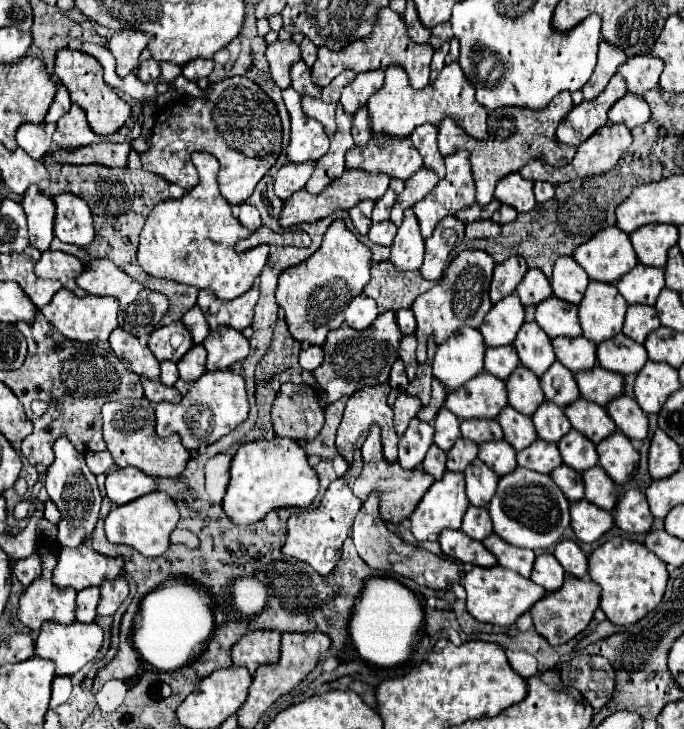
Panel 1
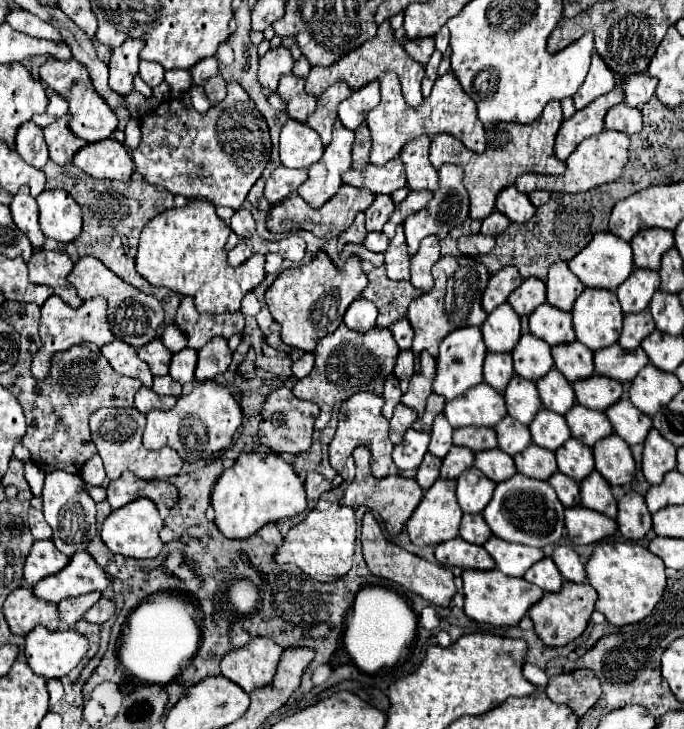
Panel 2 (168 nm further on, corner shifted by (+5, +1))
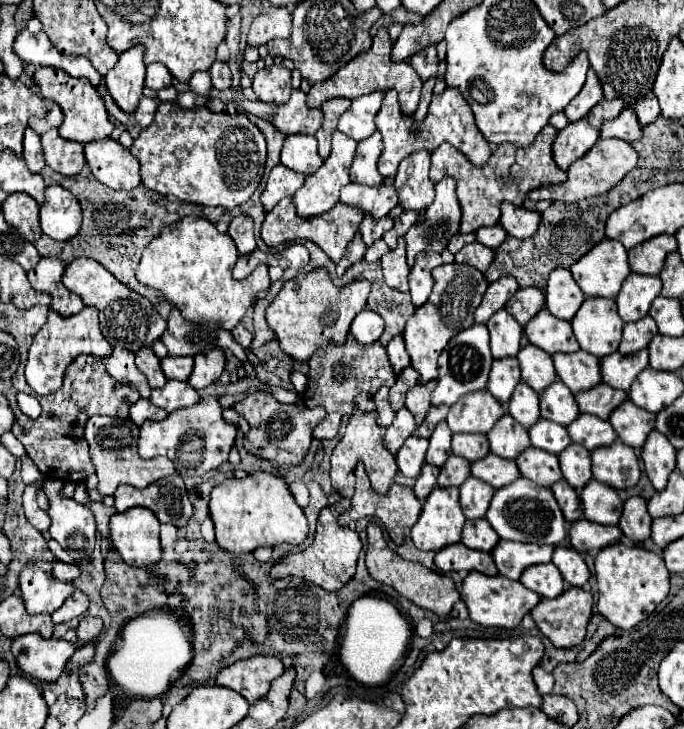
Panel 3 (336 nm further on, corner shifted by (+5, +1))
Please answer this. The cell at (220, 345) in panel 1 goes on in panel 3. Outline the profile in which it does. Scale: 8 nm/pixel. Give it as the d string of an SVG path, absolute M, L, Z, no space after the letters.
M209 350L207 354L197 354L195 356L195 366L189 376L189 384L195 390L201 390L221 376L225 370L225 352L223 350Z

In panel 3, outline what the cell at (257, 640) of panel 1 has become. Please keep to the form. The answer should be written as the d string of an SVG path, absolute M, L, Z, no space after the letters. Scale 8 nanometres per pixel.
M259 654L257 658L245 658L233 662L233 666L225 666L225 670L217 674L217 684L239 692L249 704L253 704L269 692L271 680L281 676L283 670L285 666L279 658Z

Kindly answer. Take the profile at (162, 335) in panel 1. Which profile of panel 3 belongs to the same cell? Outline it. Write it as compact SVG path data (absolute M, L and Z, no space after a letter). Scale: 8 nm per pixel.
M151 348L139 350L139 352L137 352L137 358L135 358L135 364L137 364L137 368L147 376L151 388L161 388L161 386L165 386L167 378L165 378L165 374L163 374L163 370L161 370L161 360L153 354Z

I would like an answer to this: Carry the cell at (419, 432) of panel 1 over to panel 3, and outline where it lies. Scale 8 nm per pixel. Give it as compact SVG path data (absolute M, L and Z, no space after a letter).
M409 436L401 450L397 452L397 466L403 476L413 476L421 472L421 466L425 464L425 452L427 452L427 440Z

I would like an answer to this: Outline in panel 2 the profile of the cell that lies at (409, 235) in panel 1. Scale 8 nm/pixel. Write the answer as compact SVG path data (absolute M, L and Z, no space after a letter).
M403 226L397 228L397 234L385 252L385 268L391 280L409 280L409 254L405 246Z

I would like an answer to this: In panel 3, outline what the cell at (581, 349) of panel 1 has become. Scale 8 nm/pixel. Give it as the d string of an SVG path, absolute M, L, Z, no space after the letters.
M577 350L573 354L555 354L553 362L557 376L573 394L589 390L591 386L597 386L601 382L599 358L589 352Z

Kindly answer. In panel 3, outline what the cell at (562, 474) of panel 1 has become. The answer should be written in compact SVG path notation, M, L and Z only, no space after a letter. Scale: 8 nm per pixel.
M561 480L561 482L555 482L551 486L551 490L553 490L555 500L559 502L559 506L561 506L567 522L575 522L575 520L583 518L581 508L579 508L581 500L579 500L579 494L573 490L573 486L569 486L565 480Z

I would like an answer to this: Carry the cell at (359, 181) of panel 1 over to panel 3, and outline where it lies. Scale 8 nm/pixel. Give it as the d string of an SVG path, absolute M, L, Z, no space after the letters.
M283 198L271 212L267 212L263 228L261 228L261 238L265 240L267 246L279 246L295 238L311 240L337 264L343 258L347 244L353 240L353 234L359 230L361 220L363 220L361 210L353 210L353 206L345 206L343 202L337 202L337 206L329 210L329 214L319 214L317 218L301 218L297 214L297 208L293 206L293 200Z

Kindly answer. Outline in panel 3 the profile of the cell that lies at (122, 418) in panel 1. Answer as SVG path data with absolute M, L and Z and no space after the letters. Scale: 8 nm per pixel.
M91 416L85 426L85 440L91 448L91 458L99 476L97 490L101 494L113 494L119 484L131 484L137 488L145 488L151 482L171 476L175 472L173 462L169 458L151 458L143 460L137 454L137 440L139 440L139 428L133 424L133 420L121 420L113 416Z

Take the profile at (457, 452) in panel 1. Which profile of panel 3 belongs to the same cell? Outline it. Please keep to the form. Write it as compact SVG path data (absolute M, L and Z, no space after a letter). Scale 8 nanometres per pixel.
M451 454L447 458L447 462L441 466L437 484L439 486L461 486L465 482L465 478L471 474L469 468L471 468L471 464L465 458Z

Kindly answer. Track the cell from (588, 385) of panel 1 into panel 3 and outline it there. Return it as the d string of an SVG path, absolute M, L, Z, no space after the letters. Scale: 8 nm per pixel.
M601 382L589 390L577 392L575 398L581 412L607 420L609 414L627 398L627 394L623 390L615 390L611 386L605 386L605 382Z

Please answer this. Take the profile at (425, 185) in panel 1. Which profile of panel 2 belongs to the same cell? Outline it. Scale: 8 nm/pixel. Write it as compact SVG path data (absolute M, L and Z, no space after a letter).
M421 190L421 194L413 194L413 192L409 192L409 196L407 196L401 204L395 206L393 216L391 216L389 222L385 224L385 228L383 228L385 236L391 240L391 238L395 236L395 228L397 228L399 224L403 224L405 218L409 218L411 214L423 210L423 208L429 204L429 198L431 198L431 196L433 196L433 194L425 194L423 190Z

